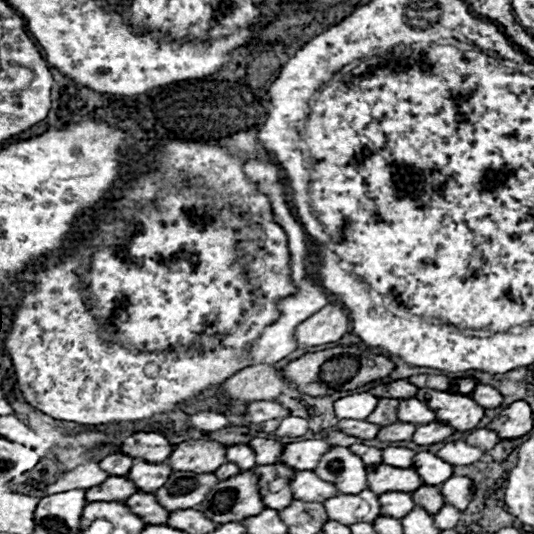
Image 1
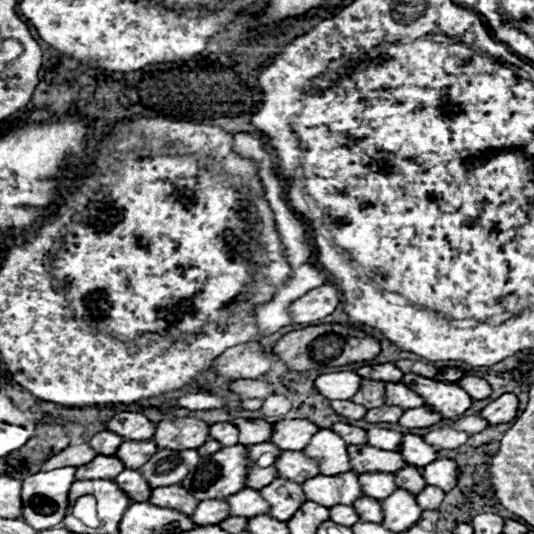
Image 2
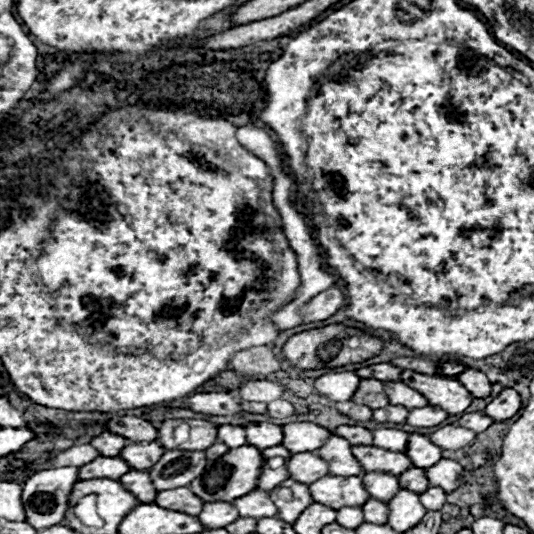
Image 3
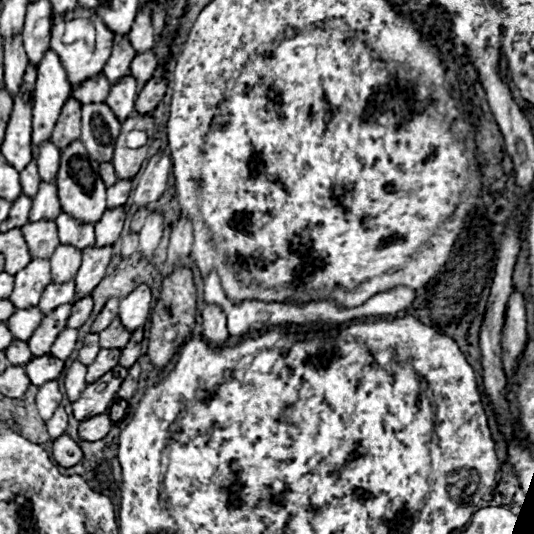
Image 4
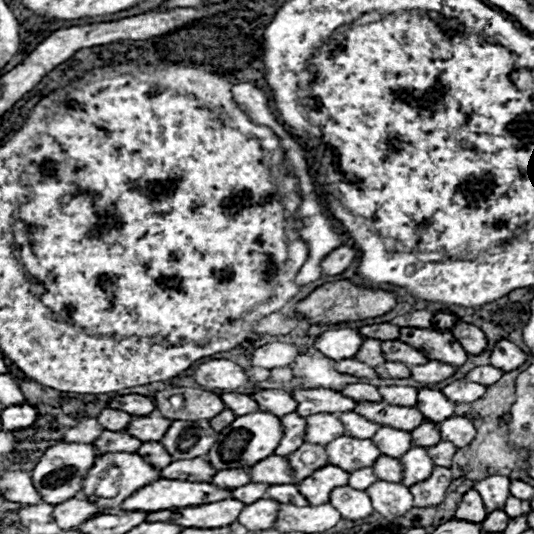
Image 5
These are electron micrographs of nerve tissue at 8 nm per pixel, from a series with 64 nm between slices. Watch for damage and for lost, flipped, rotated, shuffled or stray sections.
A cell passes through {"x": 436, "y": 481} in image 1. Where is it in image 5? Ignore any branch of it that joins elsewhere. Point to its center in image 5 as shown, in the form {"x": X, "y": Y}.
{"x": 434, "y": 406}

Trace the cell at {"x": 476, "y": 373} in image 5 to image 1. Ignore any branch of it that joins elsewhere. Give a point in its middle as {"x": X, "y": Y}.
{"x": 486, "y": 439}

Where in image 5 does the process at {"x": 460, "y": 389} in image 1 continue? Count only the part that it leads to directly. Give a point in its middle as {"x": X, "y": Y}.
{"x": 441, "y": 320}

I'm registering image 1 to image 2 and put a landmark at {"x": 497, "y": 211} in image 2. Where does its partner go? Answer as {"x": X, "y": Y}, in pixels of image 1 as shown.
{"x": 516, "y": 227}

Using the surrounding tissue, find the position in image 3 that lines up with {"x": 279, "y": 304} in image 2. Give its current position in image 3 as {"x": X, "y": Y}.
{"x": 278, "y": 308}

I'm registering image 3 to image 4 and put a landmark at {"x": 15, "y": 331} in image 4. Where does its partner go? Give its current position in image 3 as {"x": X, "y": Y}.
{"x": 398, "y": 487}

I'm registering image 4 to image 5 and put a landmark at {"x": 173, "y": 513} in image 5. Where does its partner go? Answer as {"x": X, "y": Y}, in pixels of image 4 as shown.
{"x": 28, "y": 98}

